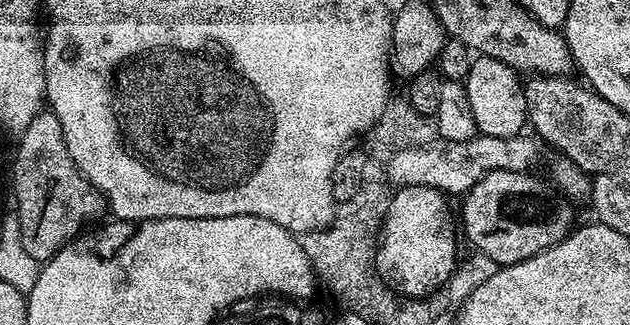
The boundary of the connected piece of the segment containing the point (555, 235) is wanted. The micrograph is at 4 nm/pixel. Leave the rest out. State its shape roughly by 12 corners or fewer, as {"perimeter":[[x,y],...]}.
{"perimeter":[[527,171],[462,198],[463,229],[496,266],[553,247],[574,208]]}

